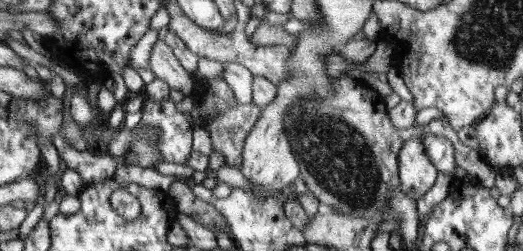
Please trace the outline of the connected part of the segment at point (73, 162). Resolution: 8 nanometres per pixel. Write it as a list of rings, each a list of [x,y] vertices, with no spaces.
[[[60,133],[52,138],[52,145],[59,151],[58,155],[62,161],[66,162],[67,167],[76,171],[88,185],[113,178],[116,167],[120,164],[126,164],[124,156],[115,159],[108,153],[111,152],[110,150],[101,155],[92,155],[86,150],[76,150],[68,145],[68,141],[65,142]]]

